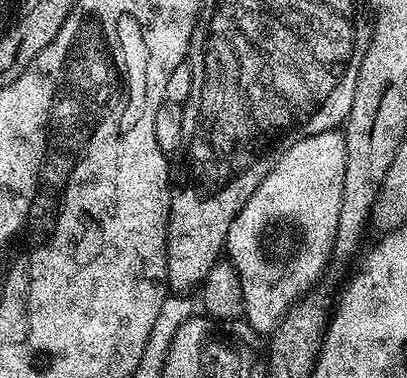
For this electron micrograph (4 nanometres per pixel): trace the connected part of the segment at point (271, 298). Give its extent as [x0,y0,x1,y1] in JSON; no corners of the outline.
[224,132,345,334]

